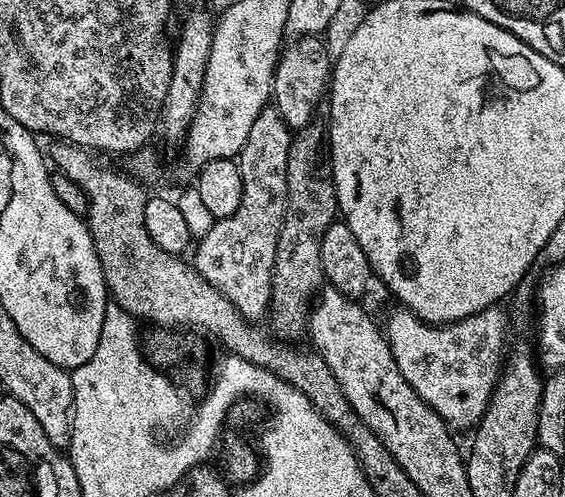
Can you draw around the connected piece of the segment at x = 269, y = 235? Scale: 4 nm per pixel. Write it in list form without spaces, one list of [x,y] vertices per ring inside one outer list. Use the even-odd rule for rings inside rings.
[[[276,106],[262,109],[251,124],[247,145],[236,160],[243,177],[243,201],[231,217],[216,220],[195,243],[197,272],[215,285],[239,309],[243,318],[261,321],[266,318],[275,269],[275,249],[279,245],[281,226],[287,205],[287,153],[291,149],[291,129]]]

